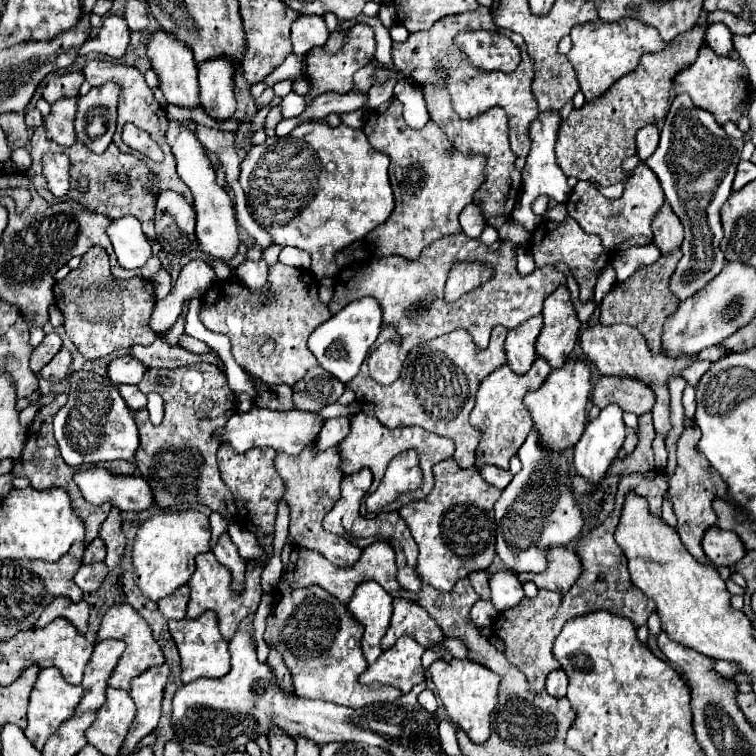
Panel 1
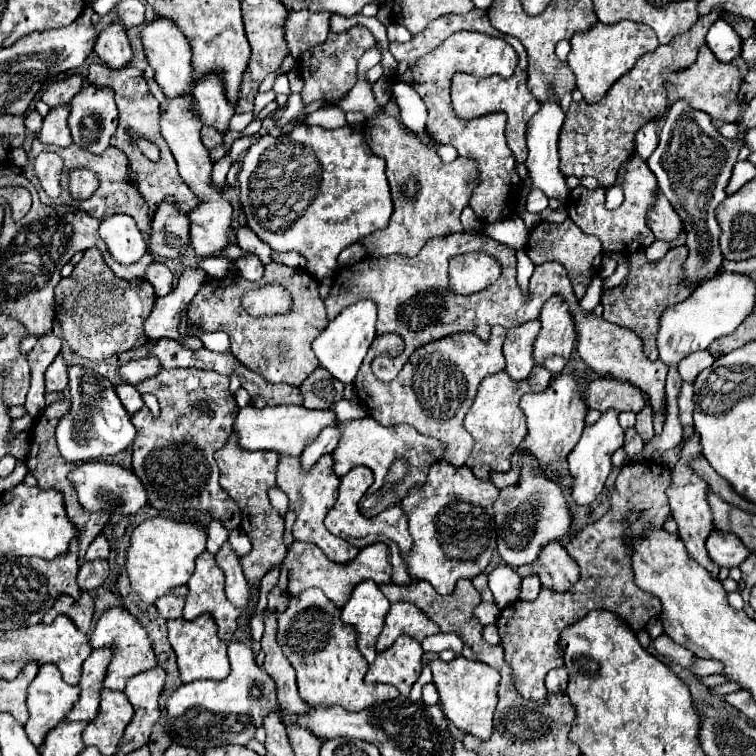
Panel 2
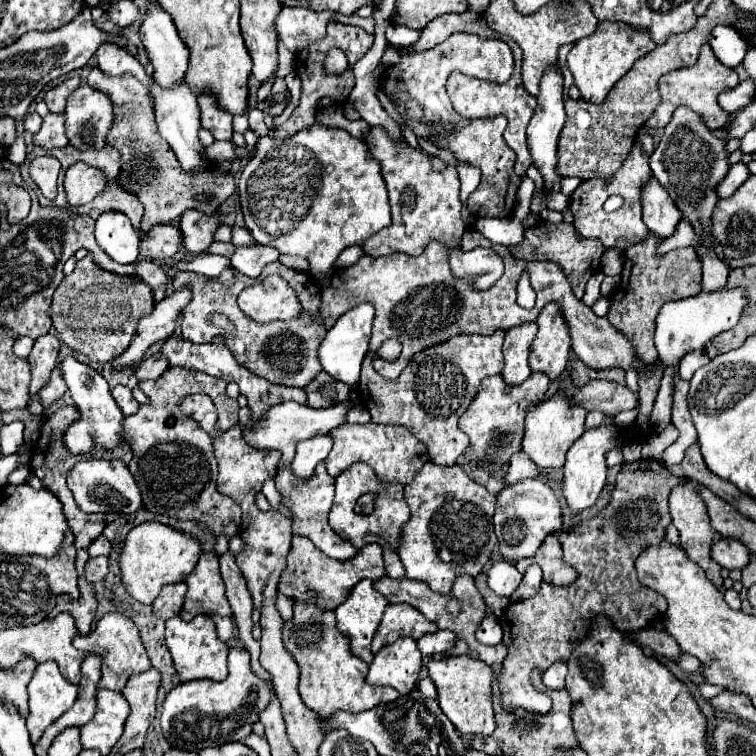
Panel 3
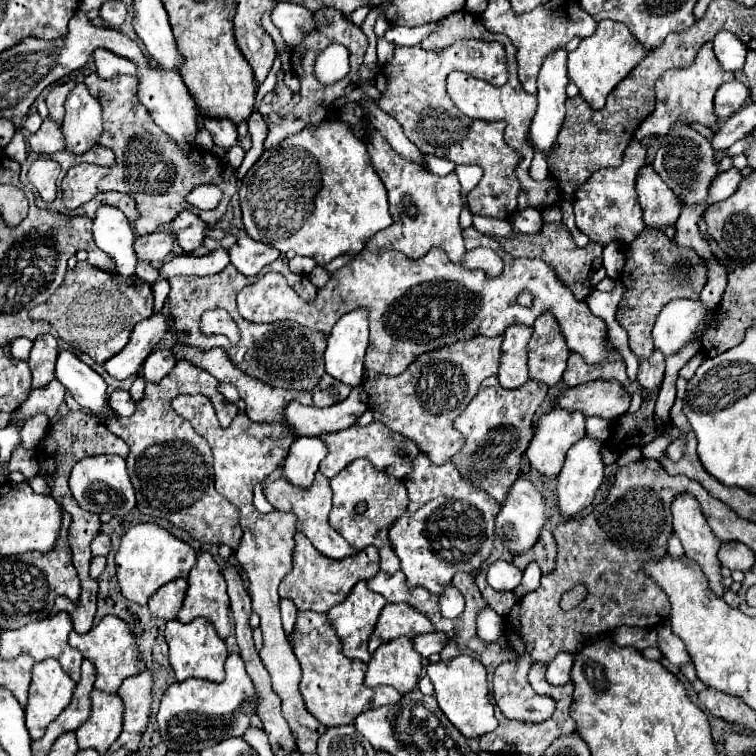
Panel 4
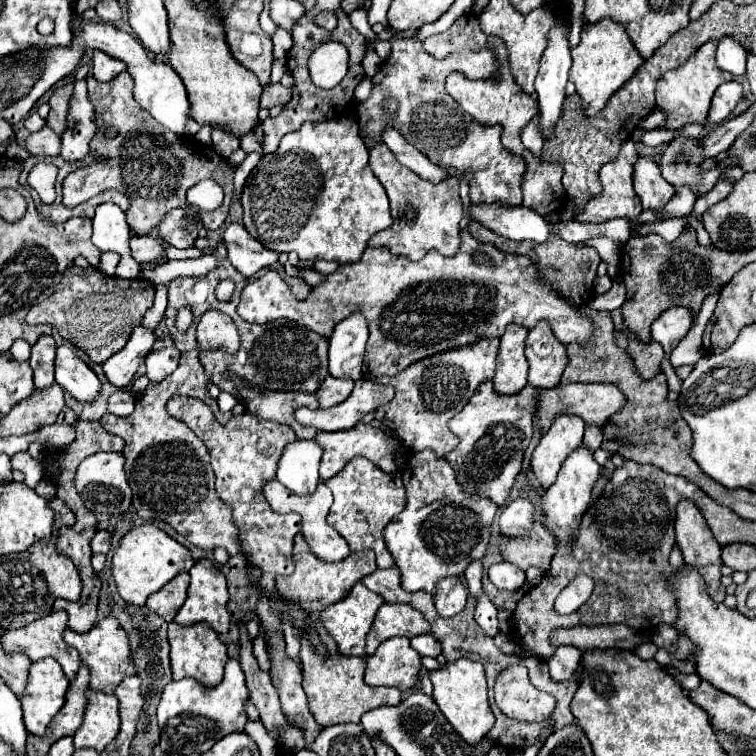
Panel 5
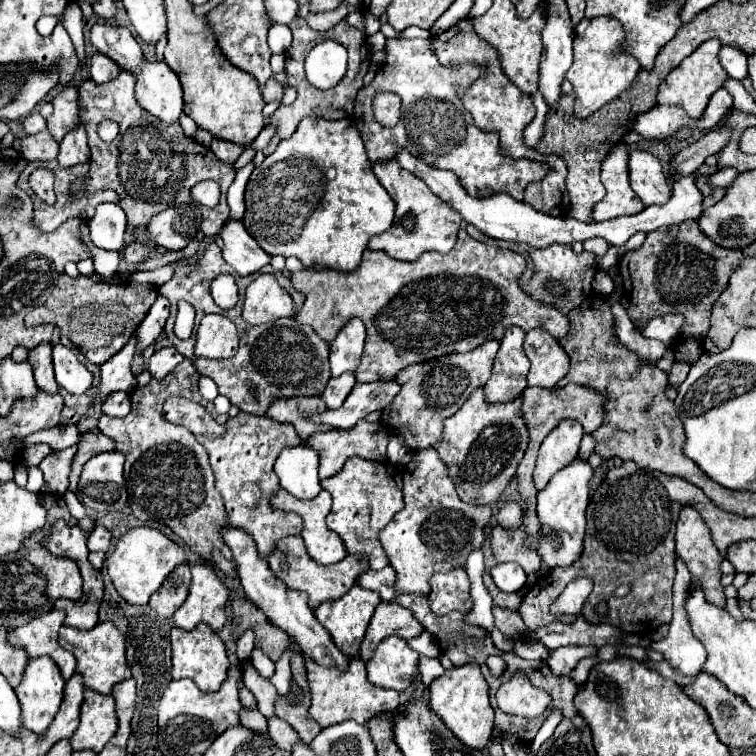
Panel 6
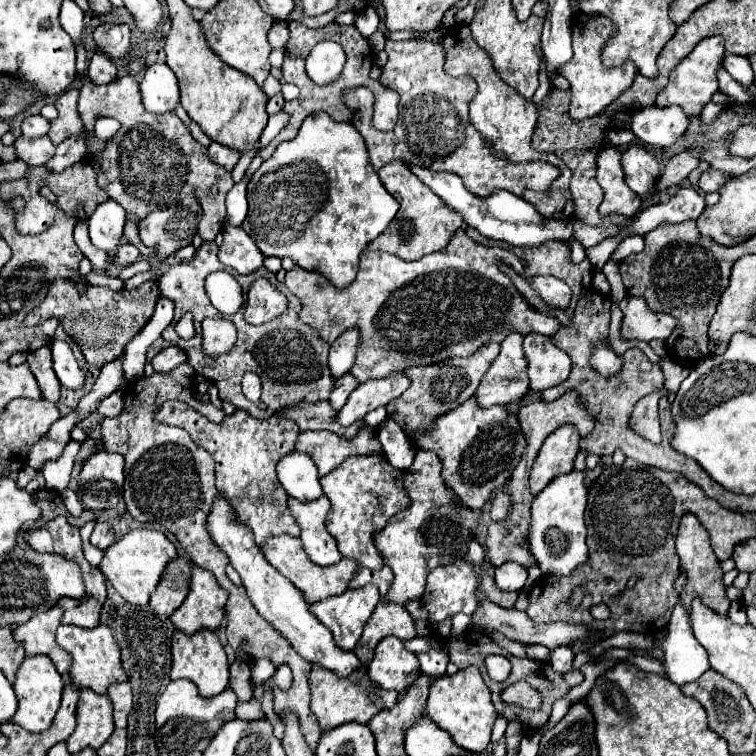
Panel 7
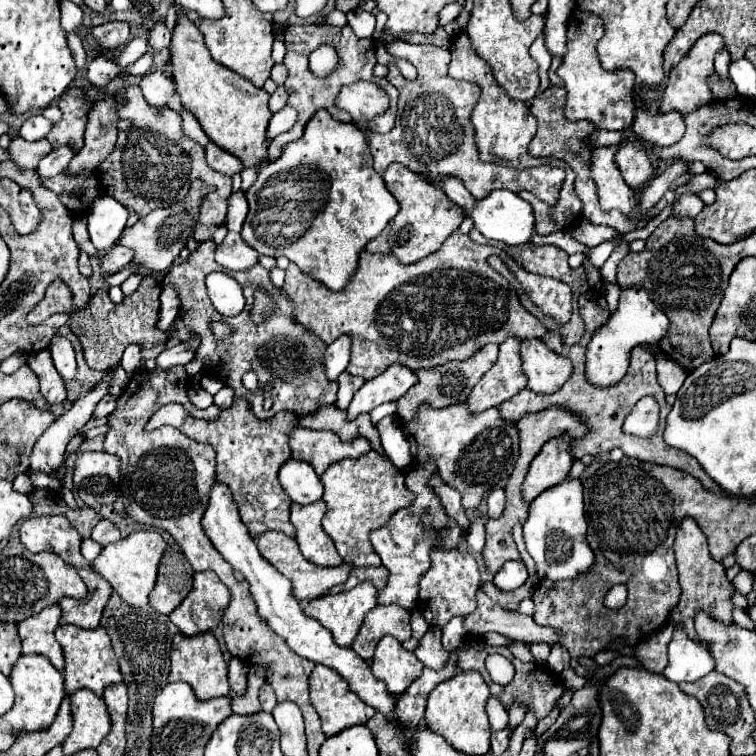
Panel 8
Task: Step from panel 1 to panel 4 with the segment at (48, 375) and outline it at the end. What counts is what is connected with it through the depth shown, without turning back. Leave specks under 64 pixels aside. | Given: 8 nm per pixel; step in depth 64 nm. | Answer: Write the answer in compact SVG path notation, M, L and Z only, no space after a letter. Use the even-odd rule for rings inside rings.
M54 378L48 386L30 392L30 396L24 400L24 404L16 410L16 418L32 416L38 412L46 414L48 418L54 418L58 406L64 402L64 392L66 392L66 388Z

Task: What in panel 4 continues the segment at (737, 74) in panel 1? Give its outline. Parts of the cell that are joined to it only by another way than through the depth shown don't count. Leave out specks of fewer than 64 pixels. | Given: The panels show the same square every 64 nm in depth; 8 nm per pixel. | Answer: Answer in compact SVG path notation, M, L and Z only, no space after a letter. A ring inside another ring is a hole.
M704 44L692 66L682 70L668 70L656 80L656 110L640 124L634 138L644 140L650 134L666 134L672 122L684 118L686 122L700 122L708 128L716 128L720 118L714 112L714 94L724 82L732 82L734 72L724 70L712 54L712 44Z

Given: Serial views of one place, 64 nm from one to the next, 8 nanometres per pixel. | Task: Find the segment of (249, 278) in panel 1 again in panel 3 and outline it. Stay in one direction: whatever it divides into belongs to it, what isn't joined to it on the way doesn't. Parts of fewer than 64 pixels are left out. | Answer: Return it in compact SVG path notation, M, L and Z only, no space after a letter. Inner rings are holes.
M250 246L250 248L236 248L236 254L232 256L232 266L250 276L250 278L258 278L262 268L268 264L268 262L276 262L278 260L278 252L274 248L268 248L268 246Z

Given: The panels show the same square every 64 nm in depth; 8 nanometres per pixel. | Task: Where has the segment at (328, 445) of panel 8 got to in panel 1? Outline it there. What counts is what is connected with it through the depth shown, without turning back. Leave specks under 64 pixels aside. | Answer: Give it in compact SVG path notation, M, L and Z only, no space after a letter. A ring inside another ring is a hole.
M358 412L358 414L352 416L352 428L350 428L350 434L340 442L340 452L342 452L342 464L340 464L340 470L342 470L344 474L352 474L352 472L358 472L358 470L362 470L362 468L370 468L373 474L373 482L366 496L369 496L371 492L374 492L378 488L378 484L380 484L380 480L382 480L382 476L384 476L384 472L386 472L388 462L390 462L398 452L404 452L404 450L410 449L416 449L418 457L422 460L422 464L424 464L424 483L421 488L416 492L403 494L393 505L390 503L380 511L371 514L366 511L364 500L362 501L360 508L361 516L363 511L364 517L374 518L379 512L399 510L410 501L420 500L429 495L434 488L434 476L432 476L432 468L434 468L434 464L438 464L438 462L444 460L444 458L450 458L450 456L454 454L454 450L456 450L456 444L454 444L452 440L448 440L448 438L436 436L436 434L432 434L432 432L428 432L418 426L400 427L390 430L390 428L386 428L384 424L380 424L376 418L366 416L364 412Z

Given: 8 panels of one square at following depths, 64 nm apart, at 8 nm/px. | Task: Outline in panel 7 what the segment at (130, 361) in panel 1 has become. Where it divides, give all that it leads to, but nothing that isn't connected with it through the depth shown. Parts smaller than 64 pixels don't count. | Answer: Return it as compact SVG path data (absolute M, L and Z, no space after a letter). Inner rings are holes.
M168 346L152 358L152 368L154 368L154 372L162 374L162 372L170 372L172 368L176 368L182 362L186 362L184 352L180 352L180 348L176 348L176 346Z

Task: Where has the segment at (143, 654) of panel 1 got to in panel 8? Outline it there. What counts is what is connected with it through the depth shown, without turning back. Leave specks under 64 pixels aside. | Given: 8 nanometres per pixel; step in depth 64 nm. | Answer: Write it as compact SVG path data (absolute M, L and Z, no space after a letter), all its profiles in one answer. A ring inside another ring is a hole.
M72 624L58 626L56 628L56 640L60 642L64 656L66 656L66 668L64 668L66 694L74 694L80 688L88 688L96 696L102 696L106 686L122 682L122 674L118 668L116 654L112 650L110 636L102 626L98 626L96 630L84 630L84 628L78 628Z

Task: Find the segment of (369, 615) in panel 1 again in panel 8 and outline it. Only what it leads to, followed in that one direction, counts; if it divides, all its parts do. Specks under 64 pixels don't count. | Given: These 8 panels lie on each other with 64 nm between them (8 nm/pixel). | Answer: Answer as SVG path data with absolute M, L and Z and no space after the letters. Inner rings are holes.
M362 582L352 590L310 600L304 606L304 612L328 628L338 646L350 648L360 632L364 616L378 604L376 596L378 590L372 584Z

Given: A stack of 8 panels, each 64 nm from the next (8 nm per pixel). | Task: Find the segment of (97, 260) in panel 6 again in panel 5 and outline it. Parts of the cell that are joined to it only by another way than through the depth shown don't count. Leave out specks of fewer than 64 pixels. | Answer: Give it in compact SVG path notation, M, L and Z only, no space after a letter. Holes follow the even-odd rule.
M113 252L102 253L97 269L107 276L114 276L119 261L120 256L118 254L114 254Z

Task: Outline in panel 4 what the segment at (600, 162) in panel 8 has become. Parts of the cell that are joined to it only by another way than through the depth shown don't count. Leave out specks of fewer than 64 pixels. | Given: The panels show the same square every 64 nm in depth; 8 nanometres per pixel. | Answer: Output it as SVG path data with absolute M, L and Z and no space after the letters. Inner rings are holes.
M632 140L628 146L628 152L624 152L624 160L618 168L604 168L600 172L594 172L584 184L580 184L574 192L574 214L576 214L576 226L580 232L584 232L592 242L610 244L616 242L620 246L628 246L632 240L636 240L644 232L642 222L642 210L638 204L636 194L636 178L638 172L646 166L646 146L638 140ZM606 202L616 202L614 208L606 208Z

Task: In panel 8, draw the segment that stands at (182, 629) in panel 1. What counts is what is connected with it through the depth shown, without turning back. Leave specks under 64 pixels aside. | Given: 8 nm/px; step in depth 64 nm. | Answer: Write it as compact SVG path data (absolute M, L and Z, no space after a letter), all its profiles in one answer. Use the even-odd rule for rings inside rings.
M202 632L202 634L196 634L196 636L176 634L174 642L172 642L170 660L172 660L170 680L188 682L194 688L194 692L200 700L210 700L210 698L230 694L228 676L226 676L228 674L228 664L224 660L220 644L218 644L218 640L214 638L212 632Z

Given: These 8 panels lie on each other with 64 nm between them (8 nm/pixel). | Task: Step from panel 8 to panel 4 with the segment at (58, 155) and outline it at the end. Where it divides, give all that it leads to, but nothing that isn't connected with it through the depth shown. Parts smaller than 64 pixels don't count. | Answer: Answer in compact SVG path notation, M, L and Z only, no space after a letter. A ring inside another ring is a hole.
M80 82L68 94L66 116L62 122L62 132L66 138L66 148L76 154L84 154L90 148L98 146L98 140L104 130L102 104L88 92L86 84Z

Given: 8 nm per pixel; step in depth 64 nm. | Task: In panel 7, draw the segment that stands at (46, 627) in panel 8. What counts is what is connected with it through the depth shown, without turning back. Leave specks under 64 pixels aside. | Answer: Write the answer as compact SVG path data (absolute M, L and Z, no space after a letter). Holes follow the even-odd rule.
M54 606L48 612L30 618L26 624L20 624L14 630L14 640L24 646L26 656L36 656L36 654L50 656L60 676L68 682L72 656L56 644L56 628L62 622L62 614L64 610L60 606Z

